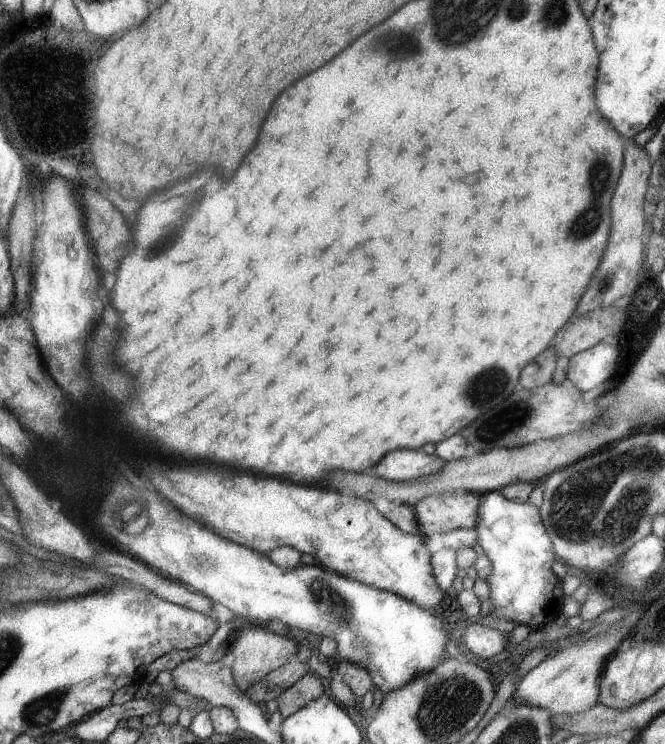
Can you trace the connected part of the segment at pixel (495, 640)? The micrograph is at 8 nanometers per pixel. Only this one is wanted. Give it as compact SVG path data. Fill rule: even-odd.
M480 623L468 626L466 634L464 634L464 642L470 648L470 652L483 659L500 654L500 652L506 650L510 641L510 633L500 632L498 629Z

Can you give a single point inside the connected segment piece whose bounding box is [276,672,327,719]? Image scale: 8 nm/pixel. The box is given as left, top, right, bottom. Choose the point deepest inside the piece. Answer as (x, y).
(311, 686)

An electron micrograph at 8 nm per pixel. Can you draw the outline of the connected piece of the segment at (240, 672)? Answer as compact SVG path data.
M252 623L249 626L242 627L237 633L238 639L230 645L229 652L234 654L234 663L231 669L235 683L244 692L258 681L262 681L273 670L287 665L289 663L288 658L298 652L296 640L292 640L288 636L280 636L264 625Z

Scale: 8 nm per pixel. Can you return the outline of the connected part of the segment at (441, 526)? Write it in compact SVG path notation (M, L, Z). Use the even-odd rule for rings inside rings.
M468 491L423 498L416 506L416 524L423 538L454 528L474 528L479 520L479 495Z

